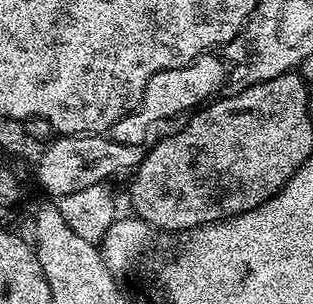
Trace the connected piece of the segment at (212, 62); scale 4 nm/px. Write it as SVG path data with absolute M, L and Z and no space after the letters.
M212 52L198 55L192 63L186 64L184 67L157 71L148 78L137 110L118 119L111 126L108 136L122 145L142 145L148 148L152 144L158 143L174 130L173 125L166 122L188 109L191 111L197 106L203 105L225 87L227 71L225 61Z

